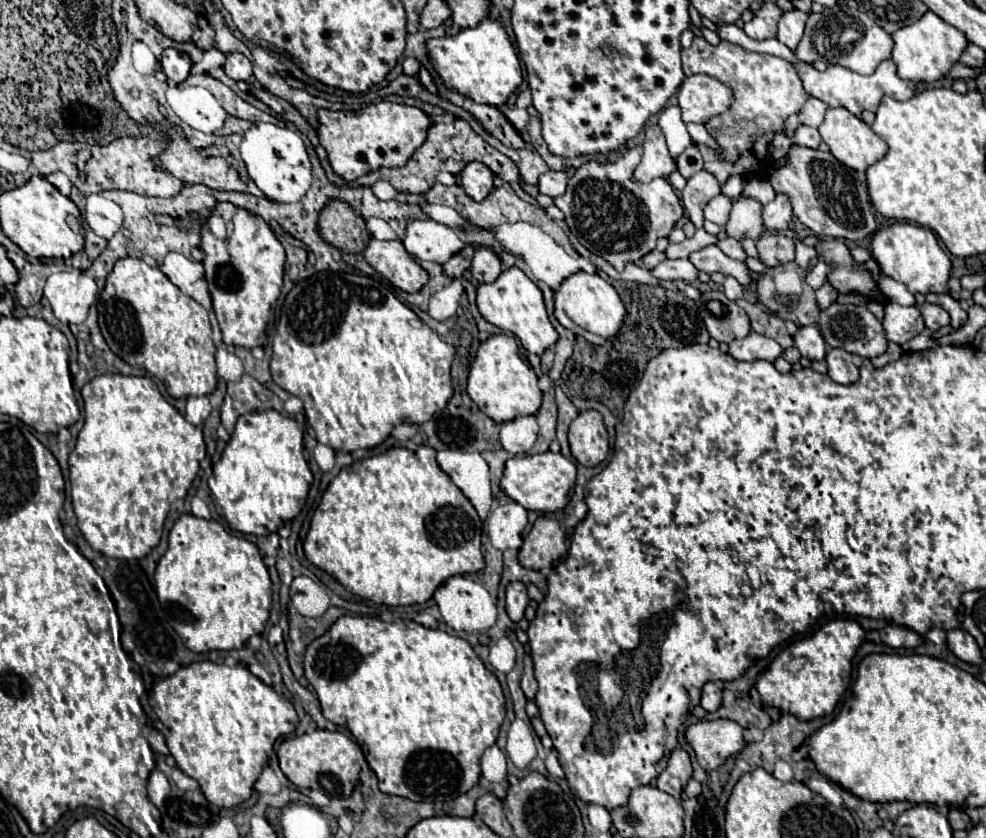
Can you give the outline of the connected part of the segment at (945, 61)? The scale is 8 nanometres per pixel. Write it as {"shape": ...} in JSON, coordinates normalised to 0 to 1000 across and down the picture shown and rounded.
{"shape":[[[939,14],[931,26],[907,38],[905,45],[905,72],[911,79],[911,91],[927,98],[951,98],[953,93],[961,91],[963,81],[974,72],[982,55],[980,43],[961,26],[955,26],[955,21],[951,21],[947,14]]]}

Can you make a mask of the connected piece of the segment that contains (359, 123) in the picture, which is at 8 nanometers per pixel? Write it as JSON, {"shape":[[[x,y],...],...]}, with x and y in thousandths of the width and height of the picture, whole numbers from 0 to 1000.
{"shape":[[[381,122],[367,131],[323,131],[323,162],[333,181],[337,200],[351,215],[359,215],[387,198],[410,198],[420,179],[432,167],[438,150],[436,138],[424,129],[402,122]]]}

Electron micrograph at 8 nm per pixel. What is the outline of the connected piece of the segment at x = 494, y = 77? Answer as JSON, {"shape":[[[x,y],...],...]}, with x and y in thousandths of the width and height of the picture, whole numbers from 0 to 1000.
{"shape":[[[491,24],[487,31],[467,36],[462,43],[434,48],[434,62],[450,100],[485,124],[509,126],[529,100],[527,72],[507,24]]]}

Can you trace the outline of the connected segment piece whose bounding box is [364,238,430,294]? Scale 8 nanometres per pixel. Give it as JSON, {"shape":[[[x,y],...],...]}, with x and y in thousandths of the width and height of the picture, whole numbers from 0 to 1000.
{"shape":[[[377,284],[369,298],[371,313],[383,322],[391,334],[410,348],[424,348],[434,337],[432,322],[412,301],[404,286],[381,286]]]}

